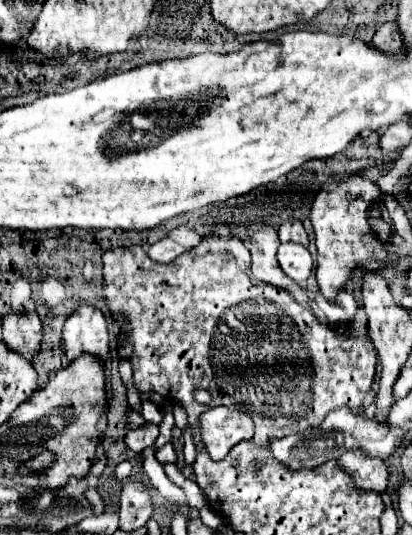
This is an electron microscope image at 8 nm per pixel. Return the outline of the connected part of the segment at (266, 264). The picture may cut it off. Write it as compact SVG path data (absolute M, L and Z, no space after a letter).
M260 227L258 231L254 231L254 235L248 241L254 277L264 283L288 289L290 293L294 293L294 299L298 299L298 303L310 305L308 295L304 295L302 289L278 265L278 259L276 259L278 245L280 245L280 239L274 227Z

